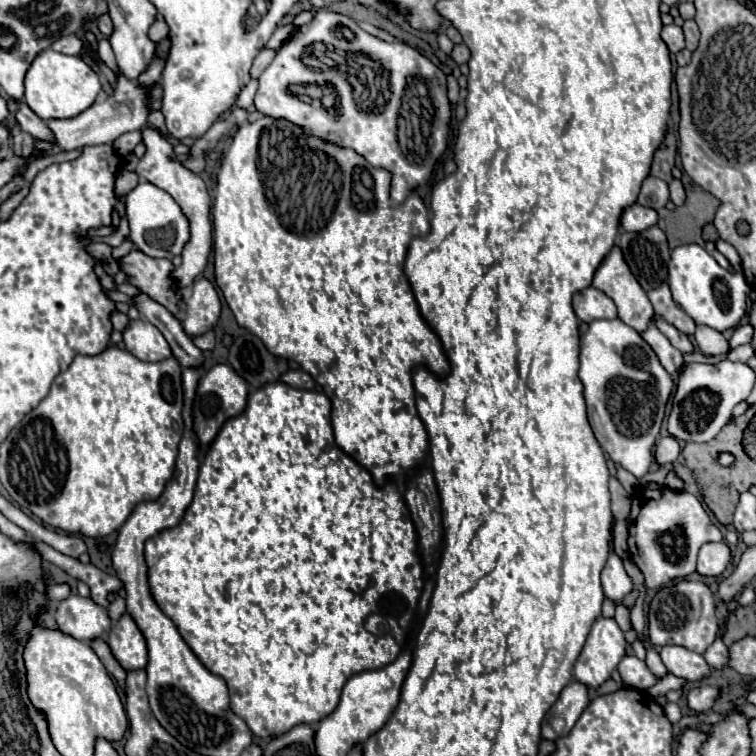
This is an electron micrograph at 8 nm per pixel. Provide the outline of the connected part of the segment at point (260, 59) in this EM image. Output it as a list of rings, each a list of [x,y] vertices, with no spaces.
[[[263,49],[257,57],[255,57],[255,61],[253,61],[253,67],[251,67],[251,77],[259,77],[261,73],[263,73],[263,69],[275,59],[275,49]]]

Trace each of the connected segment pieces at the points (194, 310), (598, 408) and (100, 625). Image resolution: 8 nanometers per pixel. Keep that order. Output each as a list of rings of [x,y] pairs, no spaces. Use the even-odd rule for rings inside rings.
[[[199,277],[195,285],[191,287],[191,295],[185,301],[181,323],[185,327],[187,335],[201,335],[209,331],[221,313],[221,301],[211,281],[205,277]]]
[[[599,319],[591,321],[587,333],[581,337],[581,353],[579,353],[579,379],[583,383],[583,395],[587,401],[587,415],[595,439],[603,447],[603,451],[637,479],[649,473],[653,463],[651,447],[657,441],[661,421],[665,415],[665,405],[673,389],[671,375],[663,369],[653,349],[643,341],[643,337],[621,319]]]
[[[69,595],[57,605],[57,625],[65,635],[79,641],[93,641],[109,633],[111,619],[107,607],[97,605],[89,597]]]

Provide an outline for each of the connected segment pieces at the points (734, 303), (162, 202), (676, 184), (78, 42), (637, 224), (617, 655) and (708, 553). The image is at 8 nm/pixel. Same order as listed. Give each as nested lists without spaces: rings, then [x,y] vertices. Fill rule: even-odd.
[[[691,243],[675,247],[669,261],[669,289],[673,293],[673,301],[681,305],[681,309],[701,325],[709,325],[717,331],[731,329],[739,323],[739,319],[747,313],[747,295],[749,283],[743,273],[731,273],[723,269],[703,247]]]
[[[141,181],[125,199],[127,205],[127,219],[131,229],[131,241],[137,249],[141,249],[149,257],[165,257],[171,259],[175,255],[181,255],[183,245],[189,239],[189,221],[181,213],[179,205],[173,201],[169,193],[155,187],[153,183]]]
[[[673,179],[673,181],[669,183],[669,189],[671,189],[671,201],[673,201],[675,205],[683,205],[683,203],[685,203],[685,191],[683,191],[681,181],[679,181],[679,179]]]
[[[67,35],[59,41],[55,41],[51,49],[59,51],[59,53],[67,53],[67,55],[81,55],[85,51],[85,41],[79,35]]]
[[[635,203],[627,209],[623,209],[619,223],[625,231],[639,233],[639,231],[645,231],[645,229],[657,225],[657,213],[651,207],[643,207],[643,205]]]
[[[597,617],[575,663],[575,679],[599,687],[625,655],[625,633],[613,617]]]
[[[705,543],[699,549],[699,561],[697,561],[697,573],[701,575],[721,575],[729,563],[729,547],[727,543]]]

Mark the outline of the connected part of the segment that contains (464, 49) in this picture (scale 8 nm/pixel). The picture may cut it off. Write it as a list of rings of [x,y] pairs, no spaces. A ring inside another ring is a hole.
[[[461,43],[461,45],[455,45],[455,49],[453,49],[451,57],[455,59],[455,63],[463,65],[463,63],[467,63],[467,61],[469,61],[469,57],[471,57],[471,51],[469,51],[469,47],[467,47],[465,43]]]

